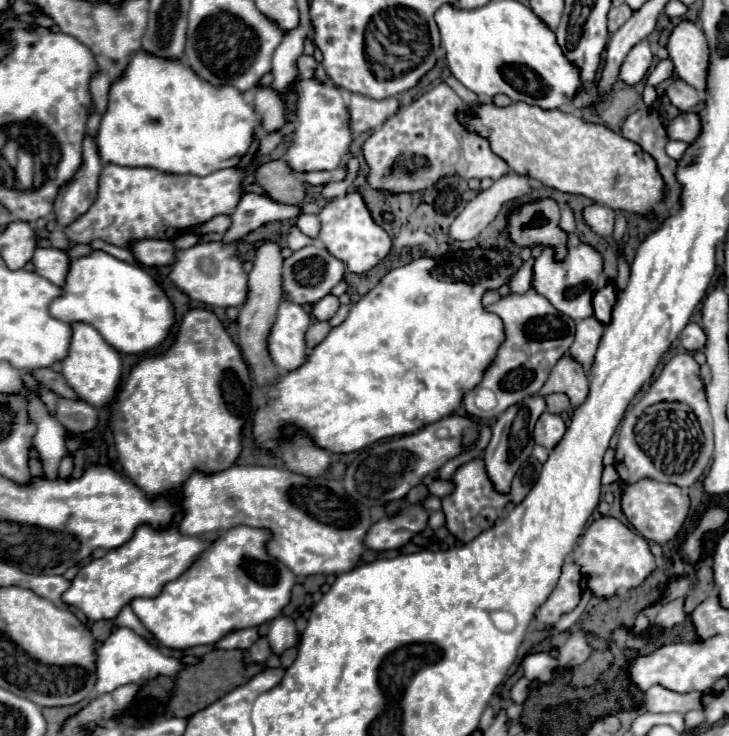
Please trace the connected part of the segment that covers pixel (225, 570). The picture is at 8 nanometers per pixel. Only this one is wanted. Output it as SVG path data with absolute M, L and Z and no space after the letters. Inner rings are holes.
M236 526L224 534L220 534L212 548L204 550L198 560L174 582L168 582L160 596L156 598L136 598L132 600L132 608L140 622L168 648L184 650L194 646L206 646L216 644L226 634L240 630L240 628L252 628L260 626L276 616L282 614L282 608L290 602L292 586L296 584L294 572L282 564L280 560L268 556L266 552L268 544L268 532L264 528L250 528L250 526Z

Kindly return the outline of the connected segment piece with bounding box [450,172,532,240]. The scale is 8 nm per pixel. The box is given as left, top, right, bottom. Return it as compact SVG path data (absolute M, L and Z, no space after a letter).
M510 172L498 178L488 190L482 190L474 200L466 204L462 214L450 226L450 236L454 240L470 240L478 236L502 210L504 204L524 198L532 192L532 180Z

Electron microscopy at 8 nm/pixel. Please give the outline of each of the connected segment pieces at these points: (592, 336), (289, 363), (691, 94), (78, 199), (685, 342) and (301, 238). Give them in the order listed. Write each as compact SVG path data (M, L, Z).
M584 318L576 324L576 340L568 350L568 356L582 364L588 374L588 364L592 364L592 356L596 354L596 344L600 344L600 332L604 326L596 318Z
M288 300L280 304L278 318L268 338L270 358L280 370L292 372L300 368L300 364L304 364L304 360L308 358L308 346L304 344L304 336L310 322L310 314L300 304Z
M678 80L678 82L670 84L666 92L668 92L670 102L672 102L676 108L680 108L682 112L692 112L694 106L696 106L698 100L700 100L698 90L694 90L694 88L692 88L690 84L686 84L684 80Z
M92 136L84 138L84 160L70 182L66 182L54 202L54 214L58 226L68 226L72 220L82 216L96 200L98 176L102 170L100 156L96 152L96 142Z
M690 322L684 328L684 332L680 332L680 340L682 340L682 346L688 352L698 352L698 350L702 350L706 346L706 334L704 334L704 330L698 324L694 324L694 322Z
M296 226L290 228L290 232L288 232L288 236L286 236L286 246L288 246L290 250L300 250L300 248L304 248L304 246L308 246L308 244L314 244L314 240L308 238L308 236L304 236Z

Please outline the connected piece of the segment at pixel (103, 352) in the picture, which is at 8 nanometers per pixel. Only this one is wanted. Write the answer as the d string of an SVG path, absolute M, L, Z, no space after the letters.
M72 324L72 344L68 356L62 360L62 376L70 388L94 408L102 408L112 400L122 378L122 360L120 354L92 328L90 324Z

